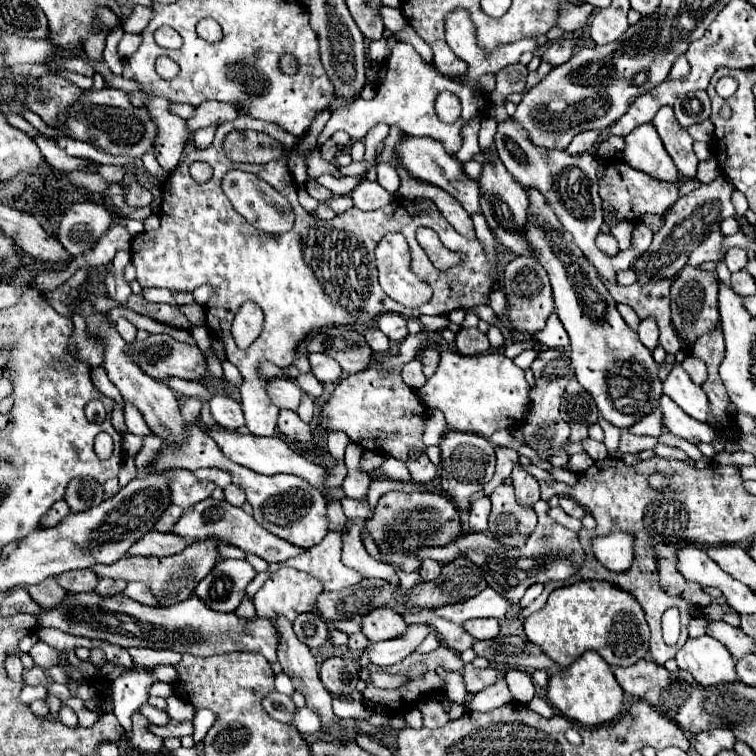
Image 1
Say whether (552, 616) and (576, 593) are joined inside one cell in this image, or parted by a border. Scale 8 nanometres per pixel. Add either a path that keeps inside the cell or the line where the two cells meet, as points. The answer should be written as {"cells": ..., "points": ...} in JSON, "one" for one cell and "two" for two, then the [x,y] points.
{"cells":"one","points":[[560,602]]}

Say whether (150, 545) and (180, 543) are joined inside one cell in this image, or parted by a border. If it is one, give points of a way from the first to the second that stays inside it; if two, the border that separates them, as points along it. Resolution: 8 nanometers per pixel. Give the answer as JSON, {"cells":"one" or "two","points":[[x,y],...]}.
{"cells":"one","points":[[174,541]]}

